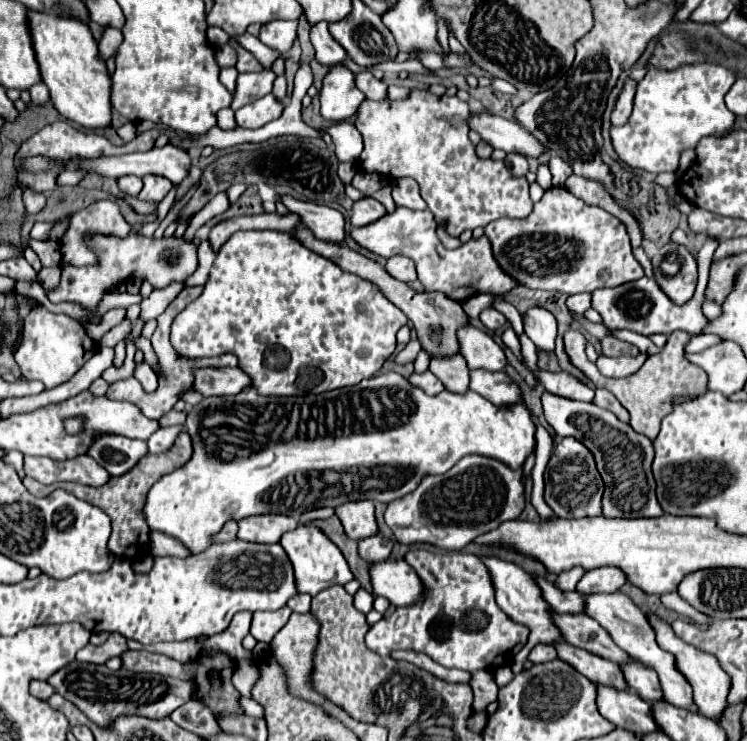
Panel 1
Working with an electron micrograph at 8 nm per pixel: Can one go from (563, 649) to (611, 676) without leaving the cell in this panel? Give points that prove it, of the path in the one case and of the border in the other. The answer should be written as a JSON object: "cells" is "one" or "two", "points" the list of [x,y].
{"cells":"one","points":[[580,663]]}

